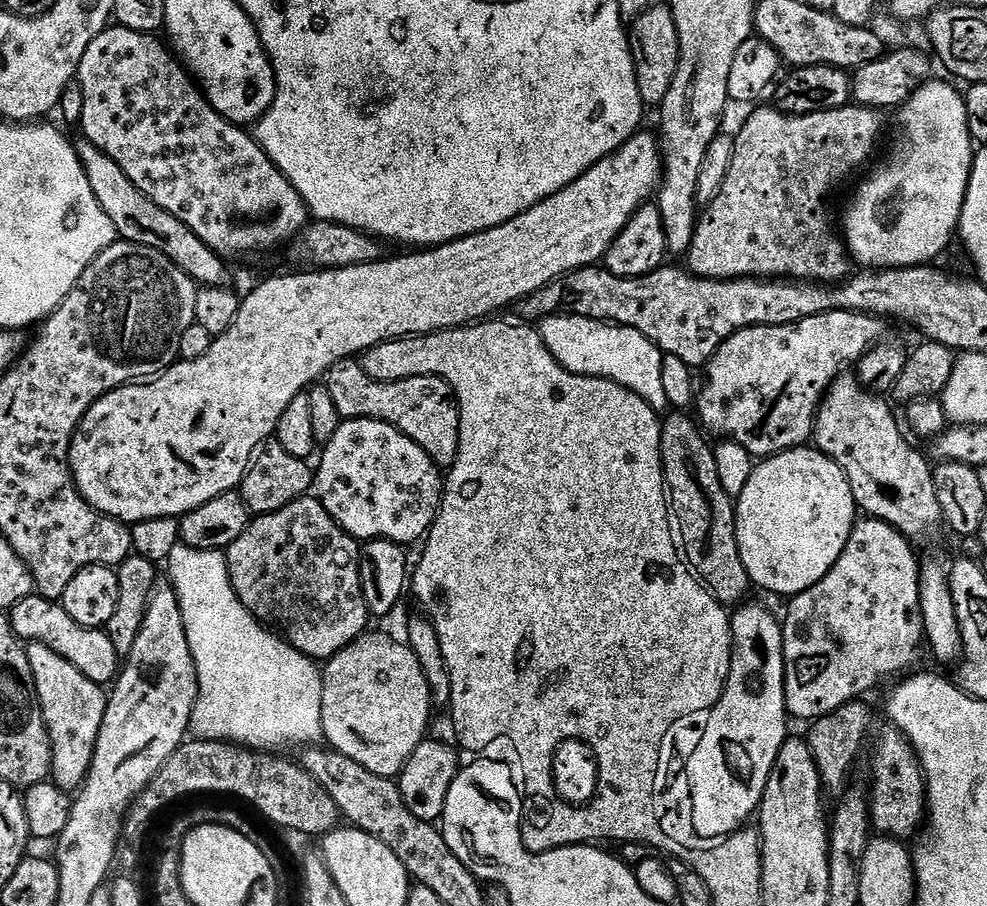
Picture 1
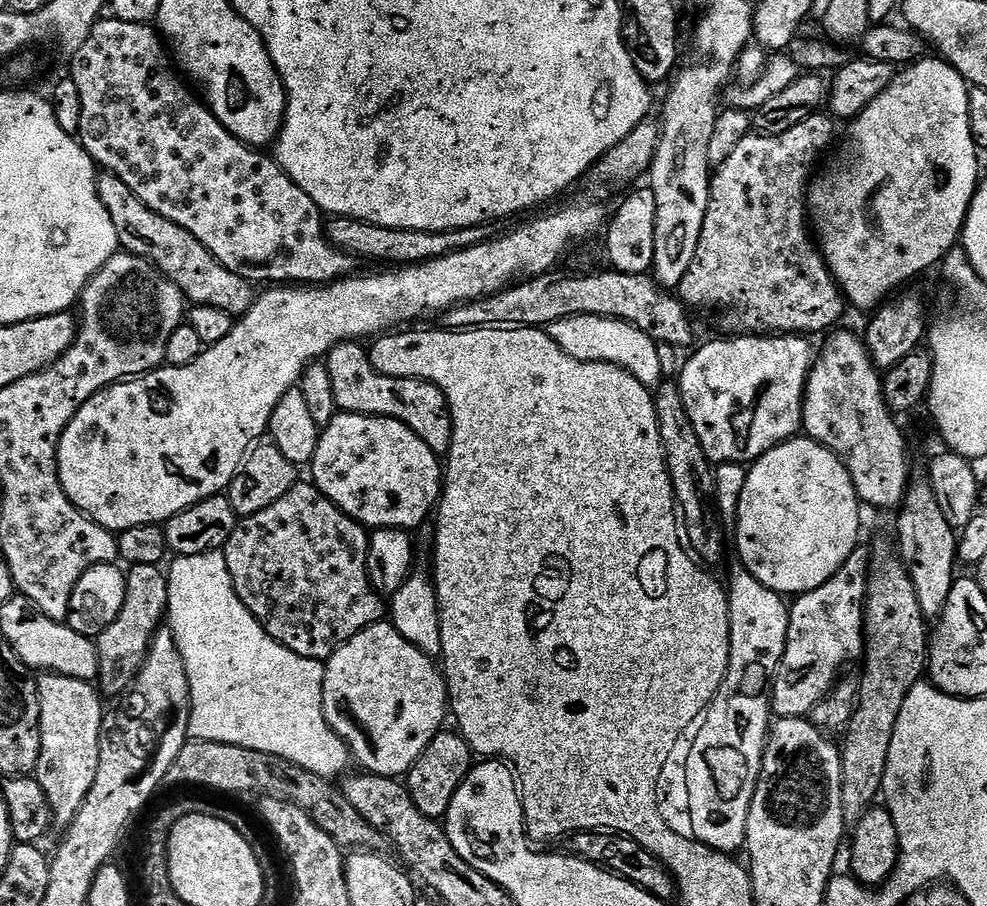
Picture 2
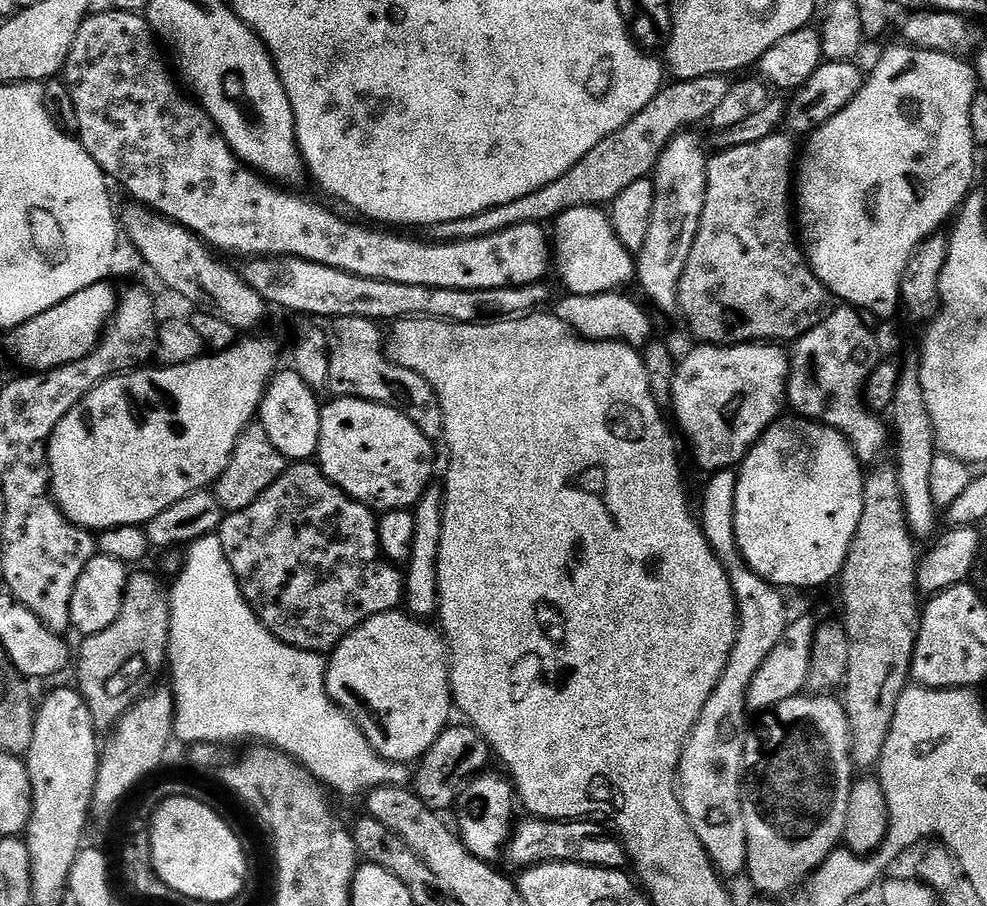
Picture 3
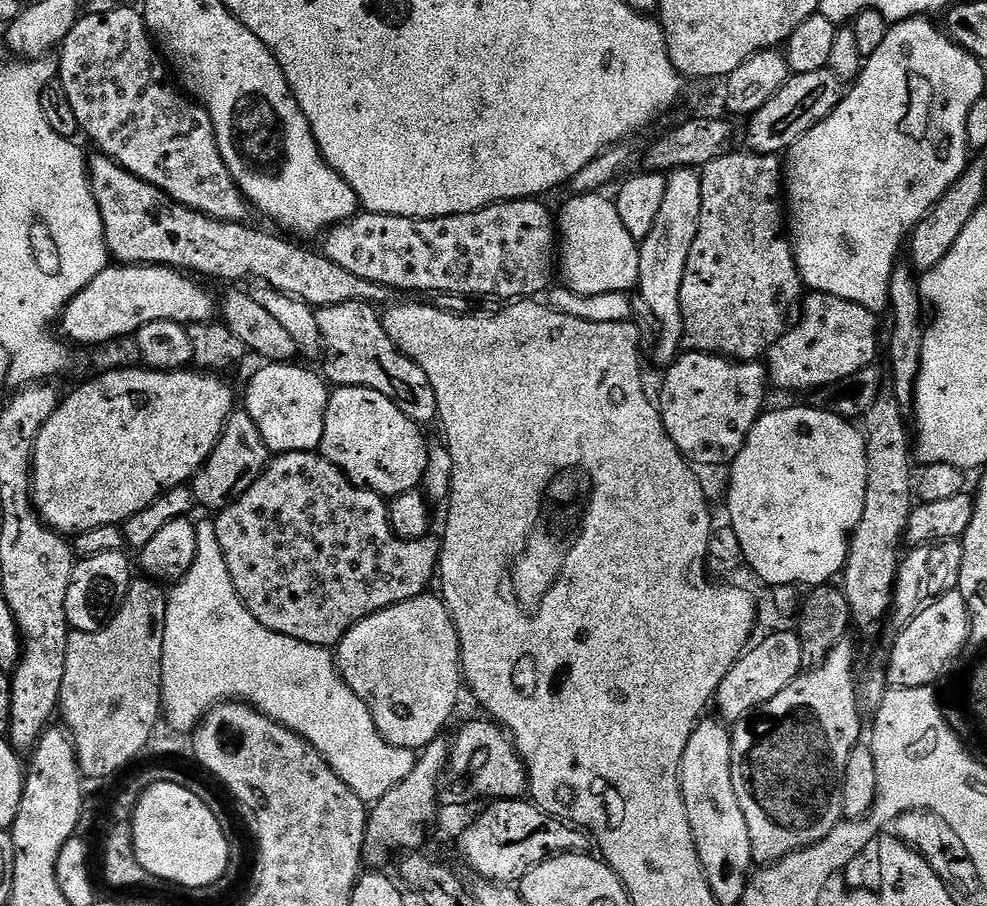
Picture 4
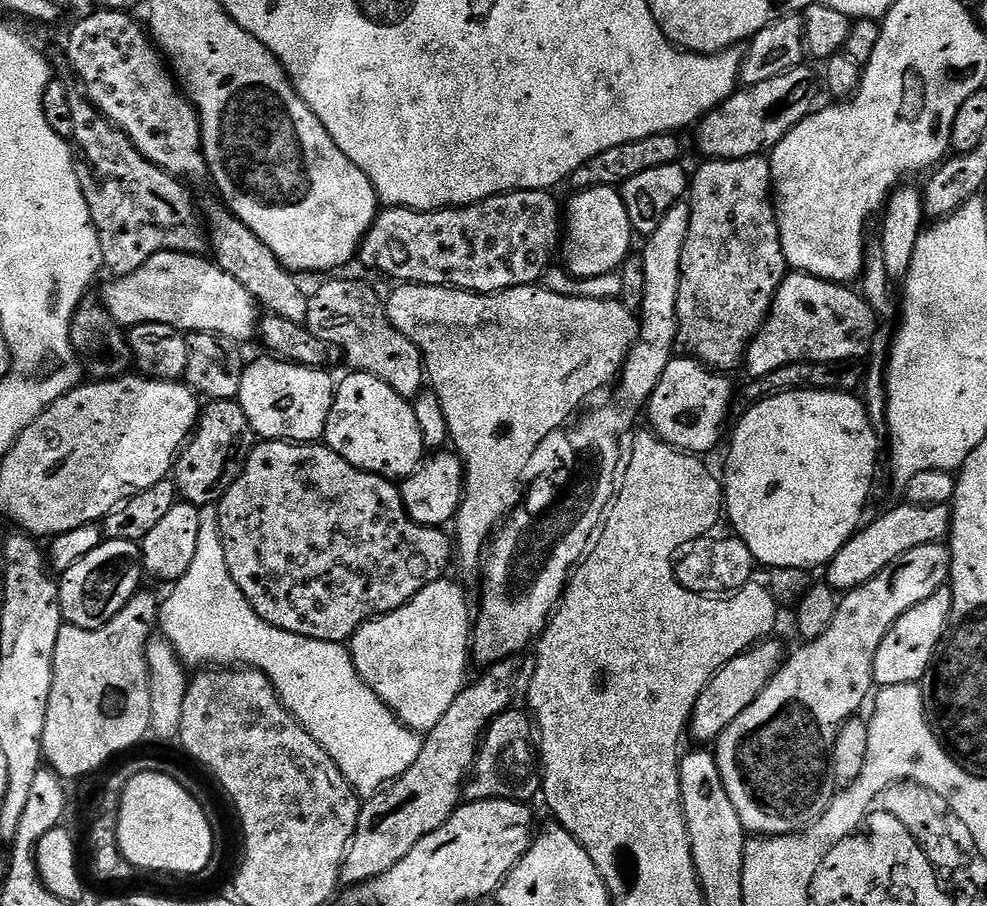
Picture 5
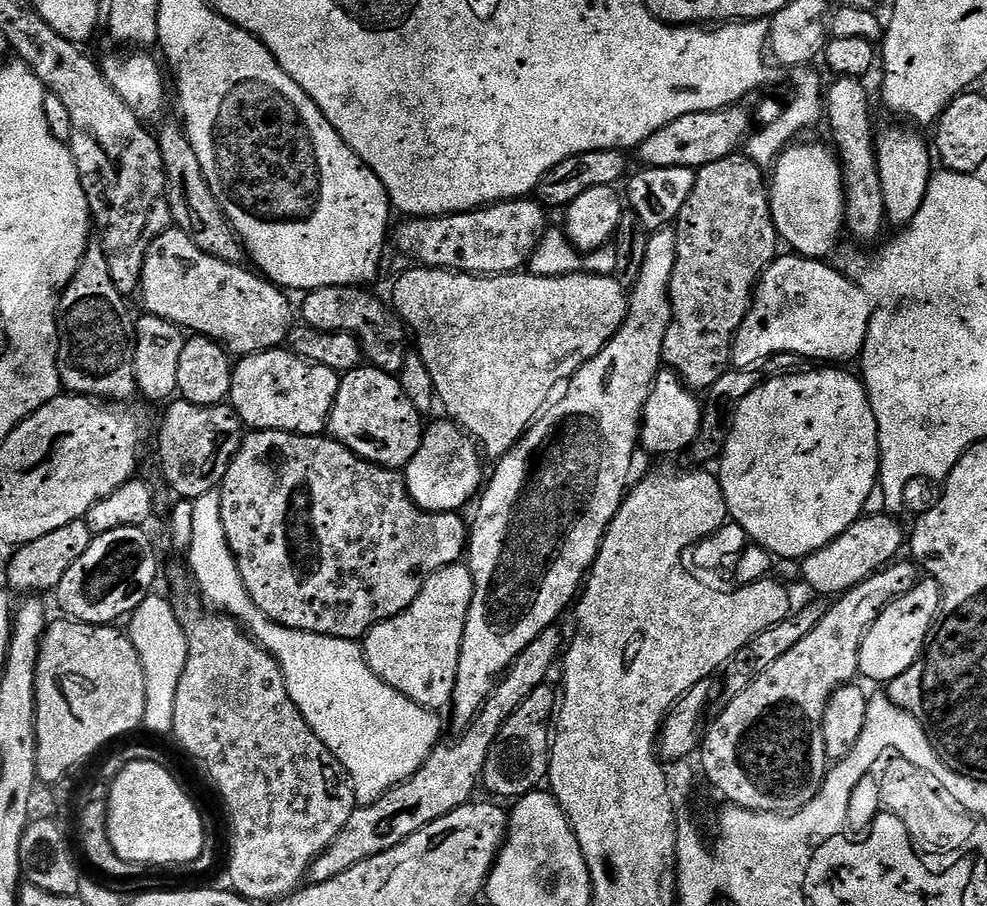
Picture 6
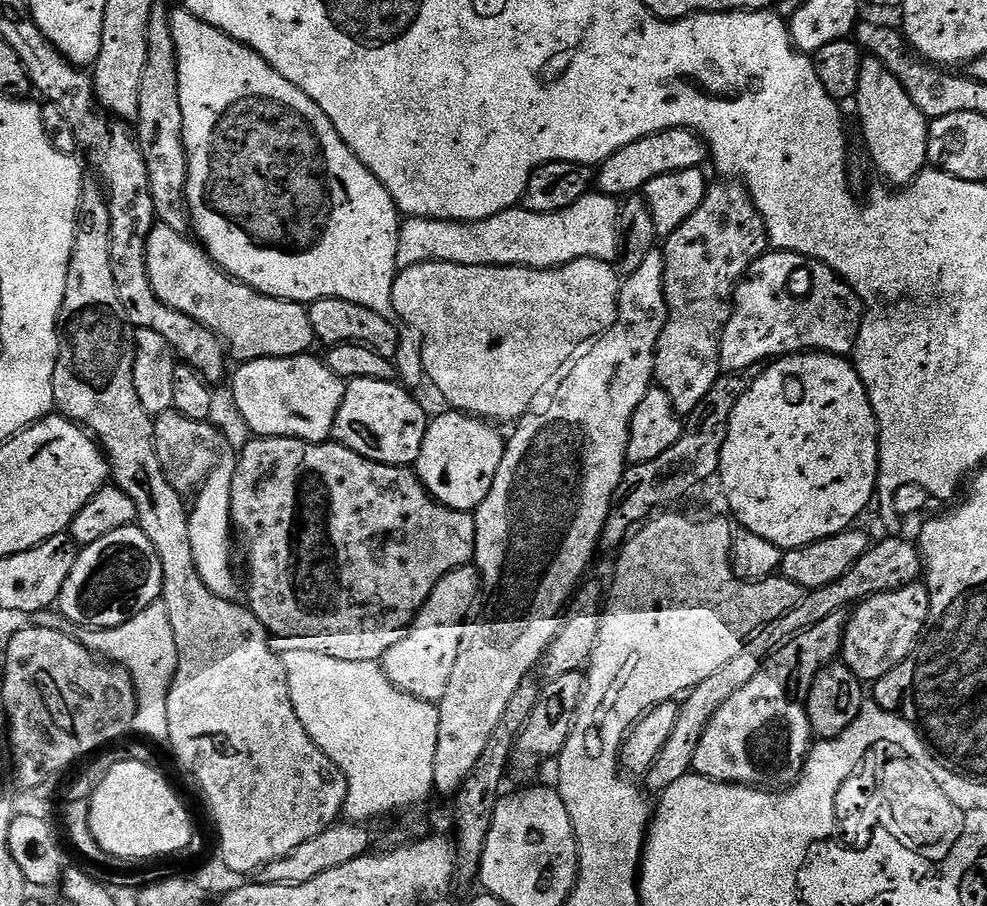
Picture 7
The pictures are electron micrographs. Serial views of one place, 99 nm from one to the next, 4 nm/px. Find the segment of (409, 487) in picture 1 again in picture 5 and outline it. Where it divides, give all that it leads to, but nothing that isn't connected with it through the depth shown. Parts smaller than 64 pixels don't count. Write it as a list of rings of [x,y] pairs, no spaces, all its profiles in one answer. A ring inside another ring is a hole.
[[[349,371],[347,375],[344,381],[341,379],[336,385],[336,397],[330,418],[324,427],[323,443],[358,470],[384,476],[393,482],[407,480],[422,467],[426,459],[422,429],[419,428],[418,418],[412,409],[413,401],[397,394],[382,378],[375,377],[374,374]]]

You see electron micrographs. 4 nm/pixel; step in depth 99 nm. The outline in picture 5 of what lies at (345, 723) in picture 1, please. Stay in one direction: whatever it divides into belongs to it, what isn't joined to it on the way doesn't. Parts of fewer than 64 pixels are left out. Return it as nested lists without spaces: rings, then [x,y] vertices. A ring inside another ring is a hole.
[[[441,578],[430,586],[426,586],[419,594],[415,596],[410,603],[402,605],[398,610],[387,612],[384,616],[377,616],[375,620],[367,620],[357,632],[355,632],[350,641],[350,651],[352,653],[352,661],[358,670],[358,674],[366,681],[374,690],[374,694],[378,694],[378,698],[382,701],[391,712],[395,712],[397,718],[403,722],[407,728],[411,728],[413,732],[427,734],[434,726],[438,726],[442,714],[446,714],[446,710],[450,710],[450,705],[454,702],[454,698],[458,698],[458,694],[466,687],[464,675],[468,672],[468,664],[470,665],[470,637],[474,627],[473,613],[468,613],[468,596],[449,578]]]

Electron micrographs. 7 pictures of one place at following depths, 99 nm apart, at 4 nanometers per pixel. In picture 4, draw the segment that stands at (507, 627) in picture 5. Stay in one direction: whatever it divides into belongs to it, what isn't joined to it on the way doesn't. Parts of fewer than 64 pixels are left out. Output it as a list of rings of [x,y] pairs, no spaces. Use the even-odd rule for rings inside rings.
[[[680,168],[677,172],[667,173],[666,194],[662,198],[662,206],[658,210],[658,218],[654,218],[654,226],[650,234],[639,245],[641,274],[638,294],[646,298],[647,304],[654,310],[658,325],[658,335],[654,345],[656,360],[661,366],[667,366],[676,359],[682,348],[684,335],[684,319],[680,309],[680,291],[682,290],[682,274],[686,270],[686,262],[690,254],[690,246],[698,234],[700,215],[702,214],[702,182],[700,172],[695,168]]]

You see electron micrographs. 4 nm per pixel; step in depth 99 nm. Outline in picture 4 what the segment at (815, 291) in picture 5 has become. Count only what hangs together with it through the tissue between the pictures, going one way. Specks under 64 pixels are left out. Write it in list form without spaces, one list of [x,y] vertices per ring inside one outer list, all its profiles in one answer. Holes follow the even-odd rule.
[[[821,292],[805,295],[803,308],[800,321],[797,324],[795,321],[766,353],[766,371],[773,389],[796,388],[801,384],[809,390],[817,390],[877,363],[877,317],[873,312],[846,298],[834,298],[834,294]]]

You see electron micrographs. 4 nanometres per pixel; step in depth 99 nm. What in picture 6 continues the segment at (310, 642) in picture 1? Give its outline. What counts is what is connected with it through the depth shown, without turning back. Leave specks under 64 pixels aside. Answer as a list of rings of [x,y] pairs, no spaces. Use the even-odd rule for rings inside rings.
[[[252,430],[245,435],[238,454],[228,463],[224,482],[218,491],[222,506],[221,522],[226,530],[232,557],[236,560],[236,569],[240,571],[240,583],[256,604],[256,609],[269,620],[284,628],[293,628],[296,632],[313,632],[319,636],[336,636],[339,640],[359,641],[376,624],[391,620],[393,616],[408,609],[414,598],[418,598],[424,583],[434,573],[457,563],[465,555],[470,528],[466,520],[463,520],[463,515],[455,512],[422,511],[409,498],[404,477],[399,471],[382,468],[379,464],[369,464],[355,456],[341,441],[325,438],[323,435],[293,436],[291,432],[268,431]]]

